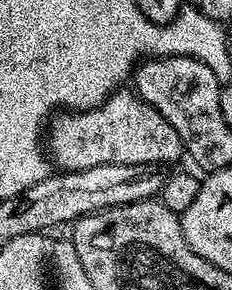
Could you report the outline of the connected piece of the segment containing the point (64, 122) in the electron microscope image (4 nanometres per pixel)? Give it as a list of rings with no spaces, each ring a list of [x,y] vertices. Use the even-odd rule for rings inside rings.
[[[127,87],[112,93],[92,109],[60,112],[50,122],[45,149],[50,160],[69,173],[105,163],[163,165],[179,156],[182,158],[185,153],[177,131],[169,127],[165,115]]]

